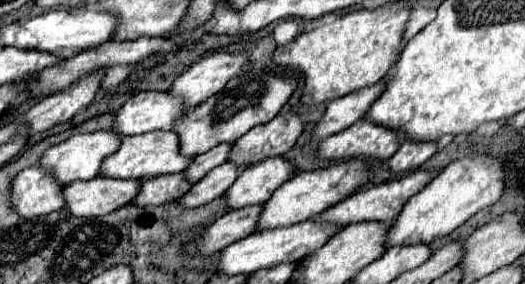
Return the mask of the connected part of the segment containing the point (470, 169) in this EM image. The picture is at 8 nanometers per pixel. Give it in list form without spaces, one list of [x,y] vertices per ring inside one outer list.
[[[486,155],[452,161],[440,175],[436,175],[418,195],[414,195],[404,205],[398,219],[392,221],[386,233],[384,251],[388,251],[388,247],[404,247],[418,243],[428,245],[436,237],[450,235],[474,213],[496,203],[498,197],[502,195],[502,189],[504,189],[504,175],[500,161],[488,159]]]

